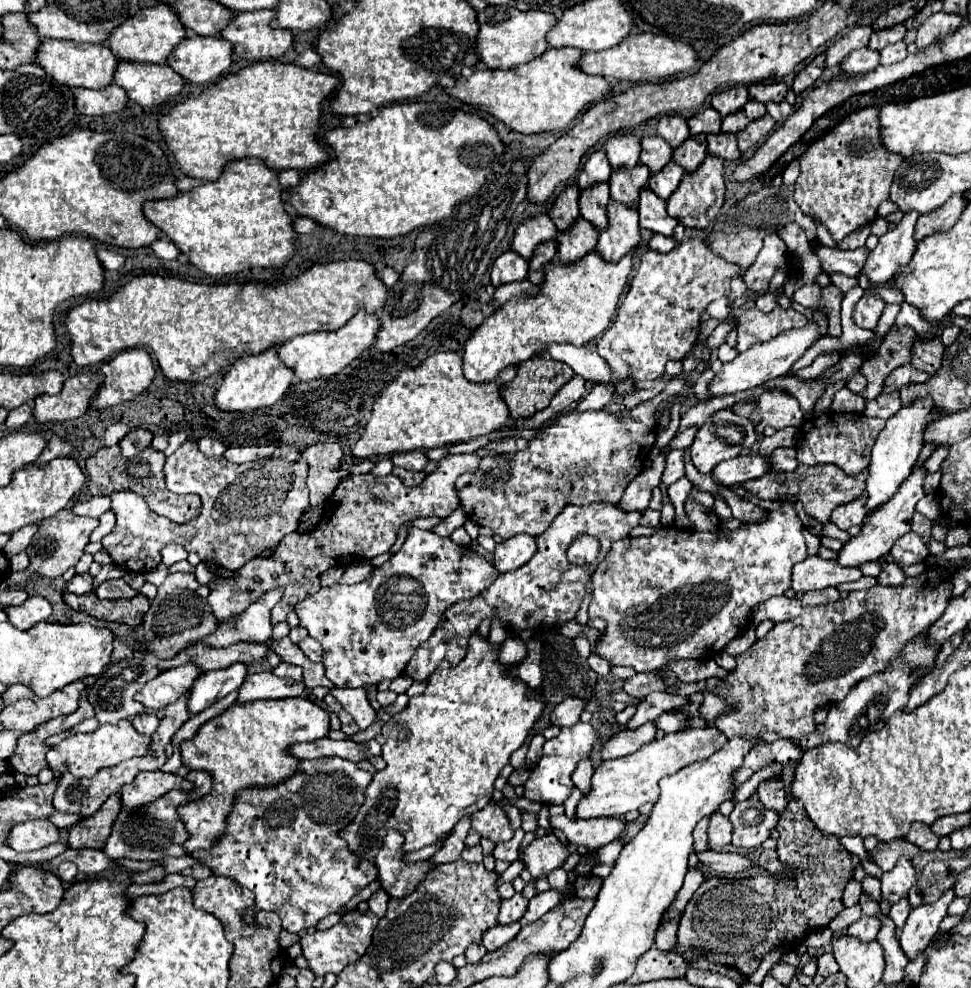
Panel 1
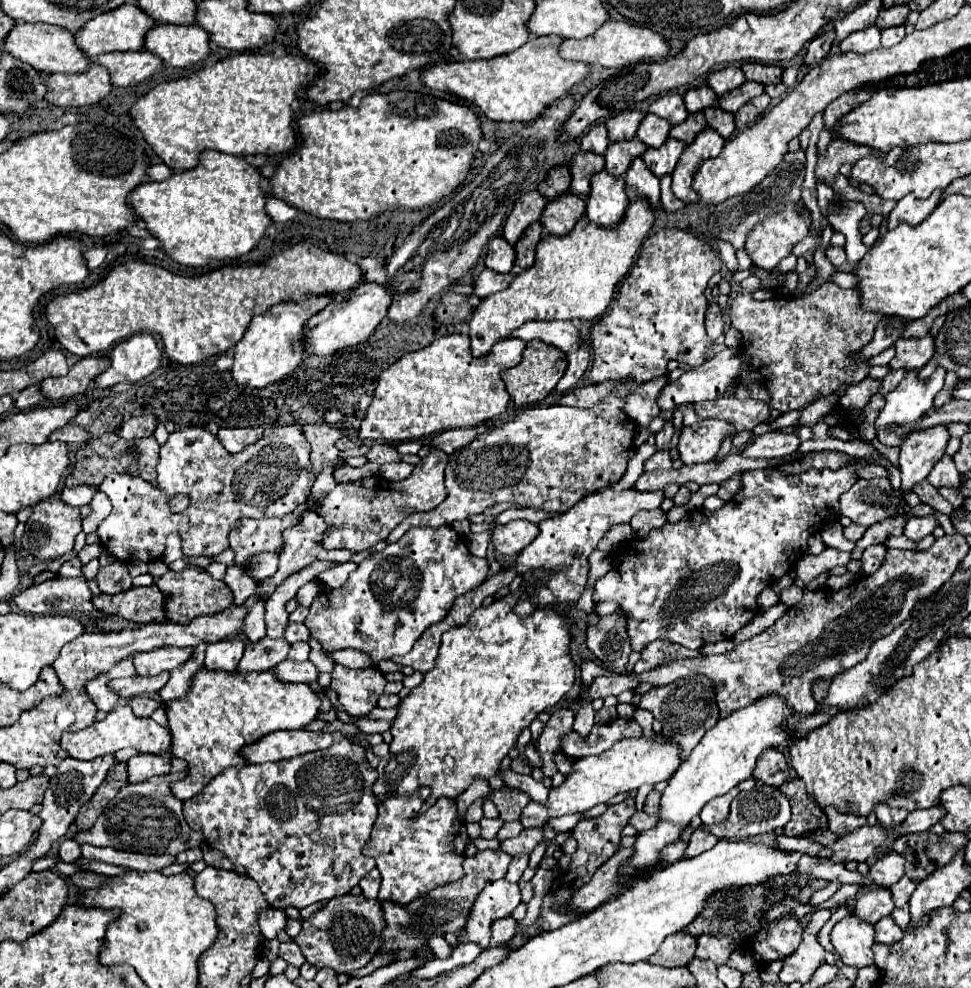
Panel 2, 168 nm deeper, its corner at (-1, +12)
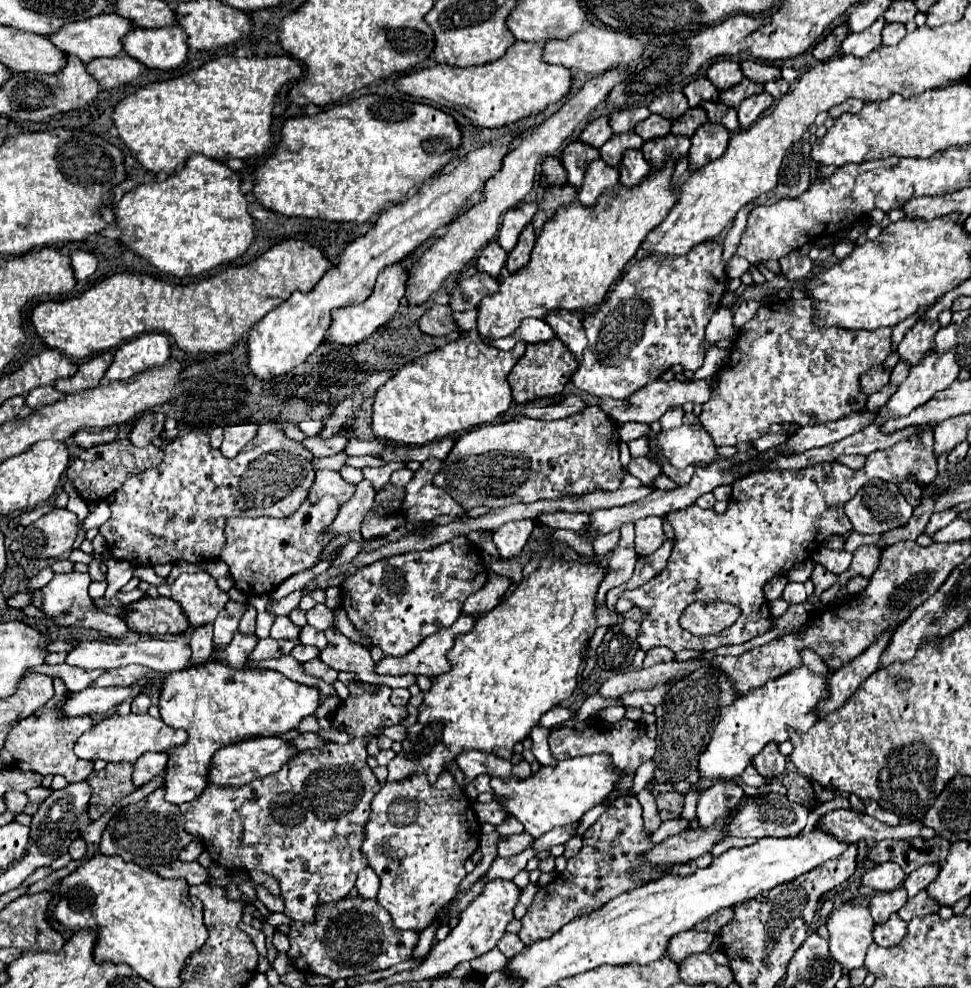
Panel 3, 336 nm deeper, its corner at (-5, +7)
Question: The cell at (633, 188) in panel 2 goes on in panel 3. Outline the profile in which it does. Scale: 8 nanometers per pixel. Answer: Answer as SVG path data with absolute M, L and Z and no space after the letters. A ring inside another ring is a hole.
M630 149L630 153L626 153L626 157L622 159L620 165L620 183L628 189L640 185L648 175L650 175L652 167L646 163L646 159L642 157L640 151Z

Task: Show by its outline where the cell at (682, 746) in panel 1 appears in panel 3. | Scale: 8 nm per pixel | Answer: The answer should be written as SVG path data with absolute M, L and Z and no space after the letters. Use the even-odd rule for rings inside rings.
M586 755L586 757L574 757L566 761L558 761L554 767L540 767L536 775L530 775L524 781L516 781L510 777L510 781L492 779L494 795L506 797L506 811L514 815L530 833L534 839L542 833L548 833L554 827L566 827L580 821L580 817L602 803L622 781L624 771L612 765L610 755Z

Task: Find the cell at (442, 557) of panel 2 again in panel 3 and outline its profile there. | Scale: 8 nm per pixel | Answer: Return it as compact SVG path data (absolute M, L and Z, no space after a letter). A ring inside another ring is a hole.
M458 537L458 545L456 541L448 541L426 551L410 551L386 557L384 561L376 561L368 567L358 569L342 581L342 609L348 613L354 629L370 639L370 645L380 647L384 655L400 657L416 649L422 639L436 633L440 627L452 625L462 613L466 597L478 591L486 583L486 579L488 571L480 563L476 547L466 537Z

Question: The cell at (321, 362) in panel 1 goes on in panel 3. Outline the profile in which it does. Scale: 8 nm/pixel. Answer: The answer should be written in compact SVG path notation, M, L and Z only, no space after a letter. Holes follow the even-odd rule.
M402 261L402 263L398 263L398 265L386 267L386 269L378 275L376 287L374 287L372 295L370 295L364 303L334 309L334 313L332 313L332 323L330 323L326 341L338 343L338 345L346 345L346 347L352 347L352 345L364 341L366 337L370 337L372 333L376 333L386 321L392 319L392 315L396 313L396 309L398 309L398 305L400 305L404 293L406 293L406 265L404 265L404 261Z

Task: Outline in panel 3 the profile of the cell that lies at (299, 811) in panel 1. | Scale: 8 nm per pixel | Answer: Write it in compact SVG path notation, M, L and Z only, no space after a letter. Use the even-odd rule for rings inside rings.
M350 683L348 689L350 689L348 699L344 699L344 701L340 703L340 707L338 707L338 711L336 711L336 715L334 715L334 719L332 719L334 725L338 725L338 723L344 723L344 725L346 725L346 731L352 735L352 741L350 741L348 745L328 743L328 745L324 745L324 747L308 749L308 751L302 753L302 757L294 757L294 761L290 761L290 765L286 765L286 769L280 769L278 773L274 773L274 775L270 775L270 777L254 779L254 781L250 781L248 785L242 785L242 787L208 785L200 797L196 797L196 799L190 801L190 803L182 803L182 805L180 805L180 813L182 813L184 819L186 819L186 827L184 827L184 829L186 829L190 835L200 835L200 837L204 837L204 847L206 847L206 851L210 853L210 857L214 859L214 863L218 863L218 865L222 865L222 867L226 867L226 869L230 869L230 871L254 871L254 869L256 869L256 871L262 871L262 873L272 875L272 877L278 881L278 885L280 885L280 897L284 899L284 913L286 913L292 921L300 921L300 923L310 923L310 921L314 921L314 915L316 915L318 905L344 899L344 897L352 891L358 873L368 867L368 861L366 861L366 857L364 857L362 851L360 851L360 845L362 845L362 841L364 841L364 825L366 825L366 819L370 817L370 803L372 803L372 799L376 797L376 793L382 789L382 783L378 783L376 775L372 773L372 769L370 769L368 763L366 763L366 743L368 743L366 739L368 739L370 735L380 735L382 729L388 727L388 725L398 725L398 723L408 715L408 713L406 713L406 707L394 707L394 705L390 703L390 691L392 691L392 689L386 687L386 685L378 685L374 693L368 693L364 687L360 687L360 685L356 685L356 683Z

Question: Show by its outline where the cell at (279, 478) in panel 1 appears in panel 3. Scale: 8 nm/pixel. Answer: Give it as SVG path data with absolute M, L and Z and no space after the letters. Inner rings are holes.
M264 423L258 427L258 435L254 437L254 441L250 441L234 459L226 459L222 457L220 449L214 449L210 447L210 439L208 439L208 433L204 431L192 431L192 433L186 433L182 437L176 437L172 439L166 447L164 447L164 461L154 467L154 469L148 469L144 473L138 473L134 477L130 477L130 481L126 481L116 493L114 493L114 501L110 503L110 511L112 511L112 517L100 527L100 535L106 539L106 545L112 553L114 559L124 559L124 561L130 561L134 567L136 565L146 565L146 567L154 567L154 565L160 565L160 563L176 563L176 561L188 561L188 563L202 563L202 561L212 561L212 559L218 559L224 545L226 545L226 535L224 535L224 525L226 525L226 519L230 517L290 517L292 513L296 513L300 509L300 505L308 499L308 491L310 487L314 485L314 465L312 465L312 459L314 455L298 441L292 441L284 435L284 431L274 425L274 423Z

